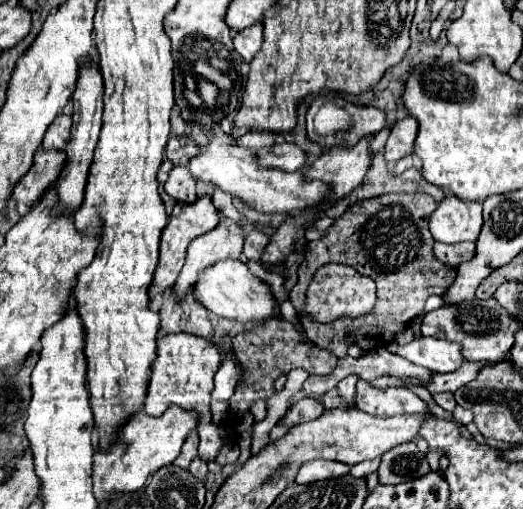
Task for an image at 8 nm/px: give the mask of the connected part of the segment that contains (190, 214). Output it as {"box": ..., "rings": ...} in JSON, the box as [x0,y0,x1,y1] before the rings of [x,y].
{"box":[150,197,220,297],"rings":[[[208,197],[198,199],[194,205],[186,205],[186,207],[176,205],[174,207],[174,211],[172,211],[166,227],[162,229],[162,237],[160,237],[160,261],[158,261],[158,267],[154,271],[154,283],[150,285],[150,297],[154,297],[156,293],[162,293],[164,289],[172,289],[174,287],[176,277],[178,277],[182,265],[184,265],[186,249],[188,249],[190,241],[194,241],[202,233],[212,231],[218,223],[220,223],[220,217],[218,217],[218,213],[214,213],[212,203],[210,203]]]}

